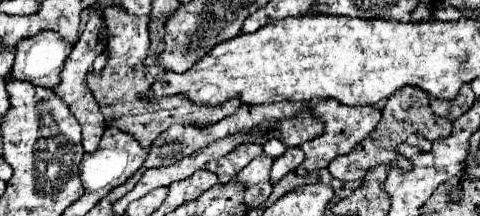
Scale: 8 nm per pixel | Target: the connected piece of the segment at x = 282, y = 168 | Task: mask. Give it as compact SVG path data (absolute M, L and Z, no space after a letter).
M300 147L286 149L284 155L274 159L274 165L272 165L272 183L278 183L286 173L294 171L302 161L304 161L304 155L302 155Z

